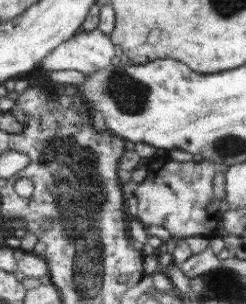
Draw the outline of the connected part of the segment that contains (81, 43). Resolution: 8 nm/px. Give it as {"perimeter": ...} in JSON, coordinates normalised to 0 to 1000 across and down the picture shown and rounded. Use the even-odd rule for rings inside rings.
{"perimeter":[[[398,89],[337,102],[191,181],[171,220],[199,234],[317,227],[366,247],[431,227],[480,181],[480,145],[435,102]]]}

